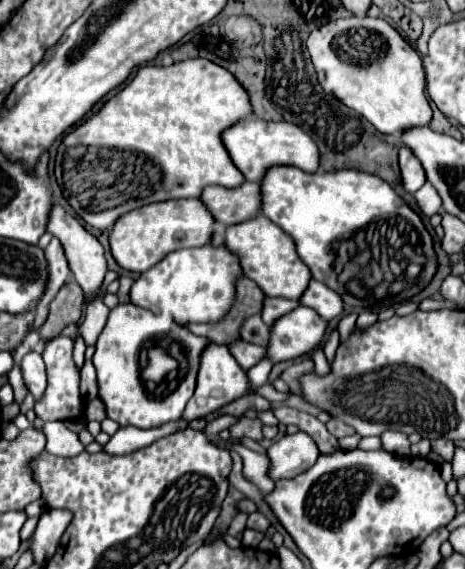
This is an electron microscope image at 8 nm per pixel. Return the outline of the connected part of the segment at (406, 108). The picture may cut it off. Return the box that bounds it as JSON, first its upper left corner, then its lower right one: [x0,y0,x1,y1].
[307,16,433,134]

